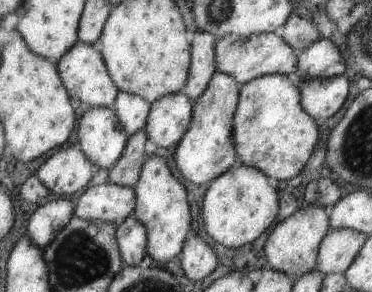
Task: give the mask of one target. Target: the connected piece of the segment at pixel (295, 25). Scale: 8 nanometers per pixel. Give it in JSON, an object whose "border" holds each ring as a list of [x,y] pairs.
{"border":[[[291,16],[273,31],[276,37],[282,38],[294,52],[300,52],[308,49],[316,40],[319,40],[320,34],[316,32],[315,24],[306,18],[300,16]]]}

